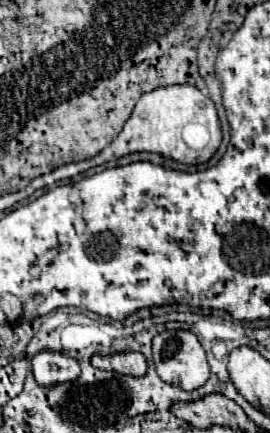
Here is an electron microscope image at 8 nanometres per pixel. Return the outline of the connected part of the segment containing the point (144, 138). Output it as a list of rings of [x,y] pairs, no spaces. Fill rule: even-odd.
[[[170,85],[170,87],[158,87],[150,93],[144,93],[132,115],[128,117],[128,121],[124,123],[124,129],[120,131],[120,135],[94,159],[88,161],[80,161],[80,163],[70,163],[64,165],[64,179],[68,177],[76,177],[78,173],[88,171],[90,167],[102,165],[106,161],[116,161],[128,153],[138,153],[138,151],[150,151],[150,153],[160,153],[162,157],[174,159],[178,163],[184,165],[200,165],[206,163],[216,149],[222,143],[222,131],[220,131],[220,121],[218,121],[218,113],[216,107],[212,103],[210,97],[206,97],[198,87],[194,85]],[[188,125],[204,125],[204,131],[208,131],[208,139],[204,139],[206,143],[202,145],[190,145],[186,139],[186,127]]]

